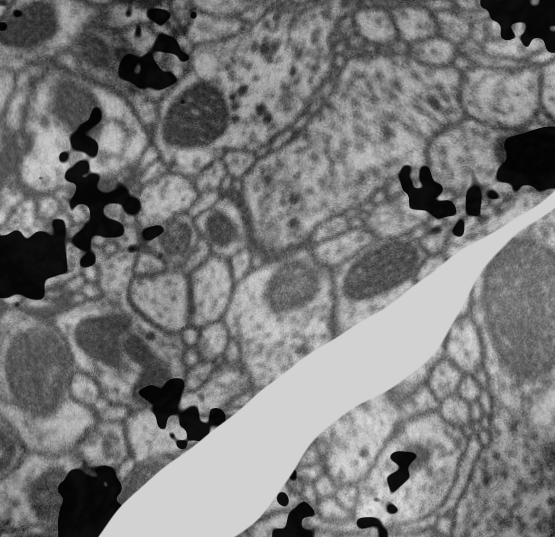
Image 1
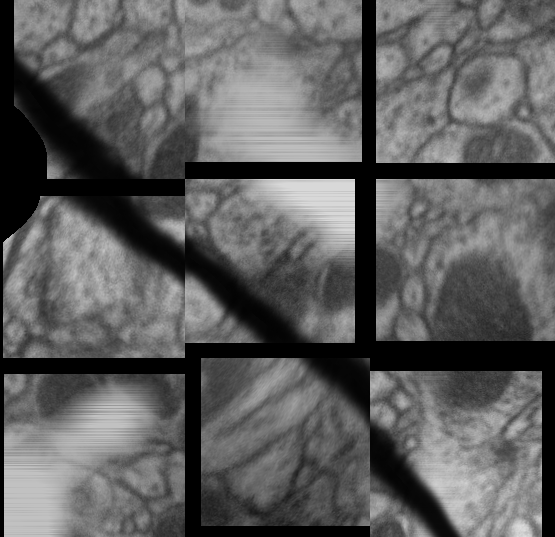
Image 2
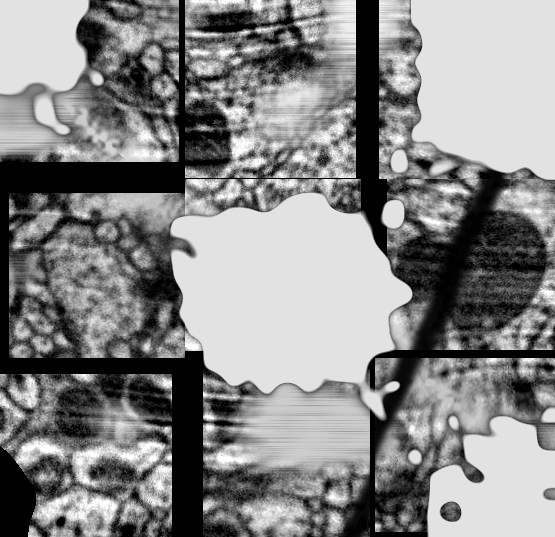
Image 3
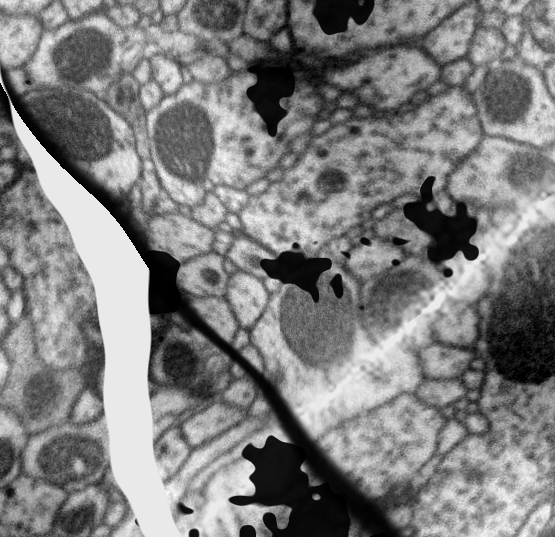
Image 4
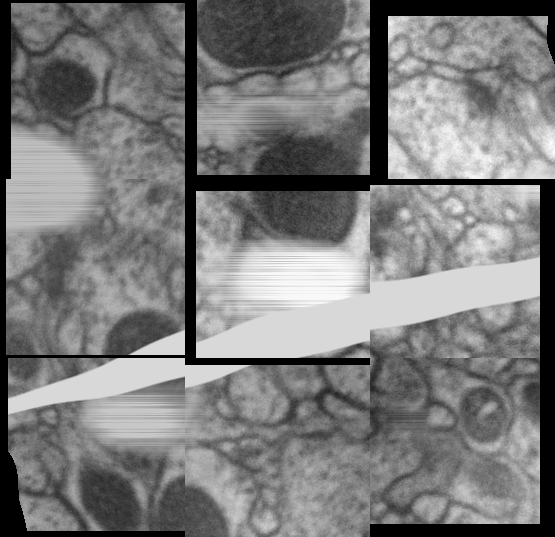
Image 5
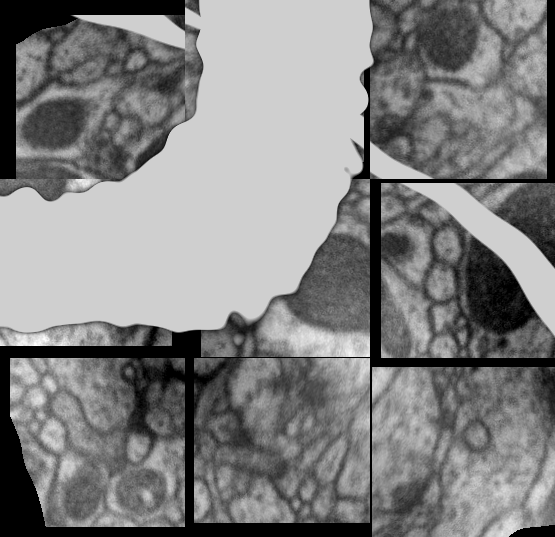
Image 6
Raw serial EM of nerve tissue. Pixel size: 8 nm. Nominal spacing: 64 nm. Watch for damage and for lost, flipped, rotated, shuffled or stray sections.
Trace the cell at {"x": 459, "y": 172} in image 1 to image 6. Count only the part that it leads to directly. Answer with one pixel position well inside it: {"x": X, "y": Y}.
{"x": 491, "y": 111}

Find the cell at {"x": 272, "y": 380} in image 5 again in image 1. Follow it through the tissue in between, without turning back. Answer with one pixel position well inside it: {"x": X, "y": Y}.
{"x": 160, "y": 201}

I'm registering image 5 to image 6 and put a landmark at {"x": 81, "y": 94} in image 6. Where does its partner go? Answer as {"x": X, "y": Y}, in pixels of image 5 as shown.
{"x": 74, "y": 464}

